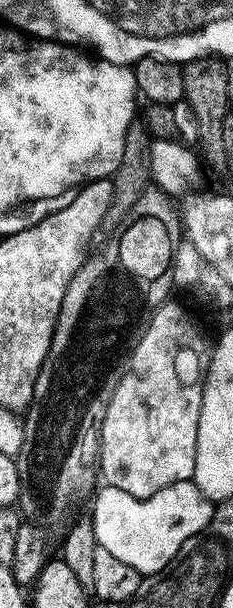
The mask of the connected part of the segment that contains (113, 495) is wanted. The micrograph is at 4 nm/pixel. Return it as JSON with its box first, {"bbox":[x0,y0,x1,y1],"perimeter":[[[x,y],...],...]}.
{"bbox":[89,480,215,575],"perimeter":[[[194,480],[178,481],[148,497],[134,497],[112,485],[101,489],[94,494],[95,506],[89,510],[98,548],[109,551],[121,563],[129,563],[140,575],[164,572],[183,544],[211,522],[215,510],[215,505],[203,496]]]}

